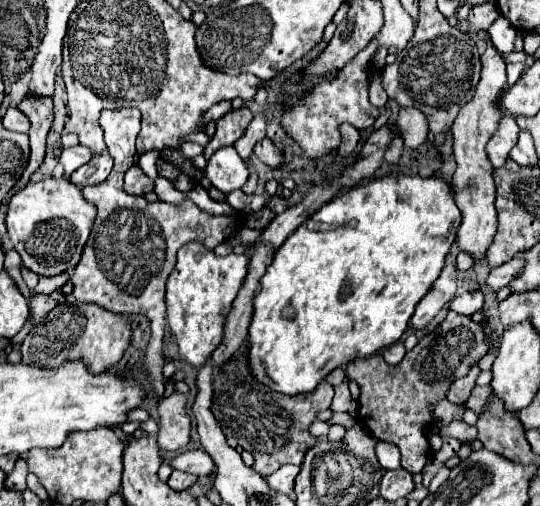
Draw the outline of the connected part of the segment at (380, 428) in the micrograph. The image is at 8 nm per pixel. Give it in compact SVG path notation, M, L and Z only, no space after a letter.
M449 311L433 331L427 331L419 343L405 353L399 365L385 363L379 353L351 361L347 365L347 377L361 389L357 401L357 421L365 425L375 439L395 443L401 449L403 469L409 473L421 473L431 455L425 435L425 429L433 425L431 407L447 399L451 383L465 377L469 369L487 353L487 349L489 339L483 325L475 323L469 315Z

